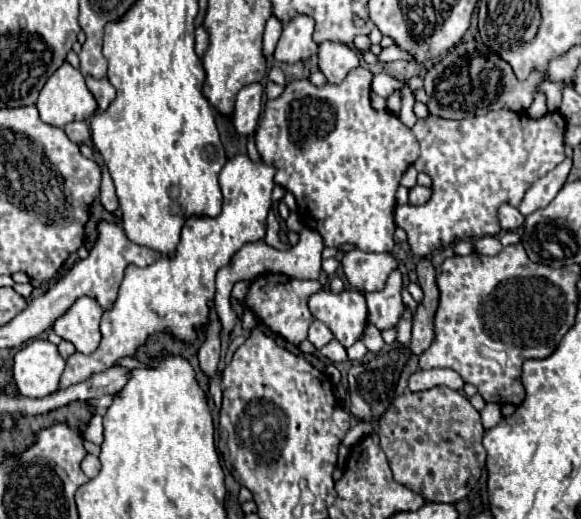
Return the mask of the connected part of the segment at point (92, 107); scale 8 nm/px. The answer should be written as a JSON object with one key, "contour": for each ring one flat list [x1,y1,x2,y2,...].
{"contour":[[64,62,40,90,36,108,40,118,52,126,66,126,74,120,86,120,96,112,96,100,86,88,78,68]]}

